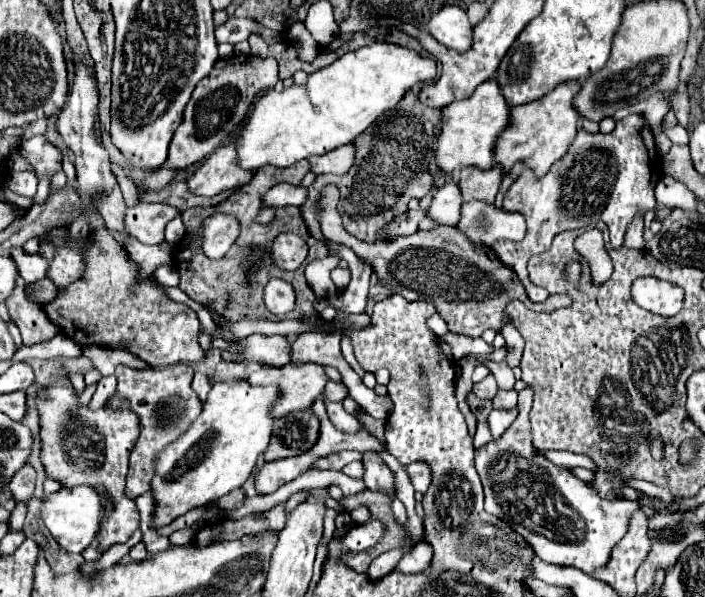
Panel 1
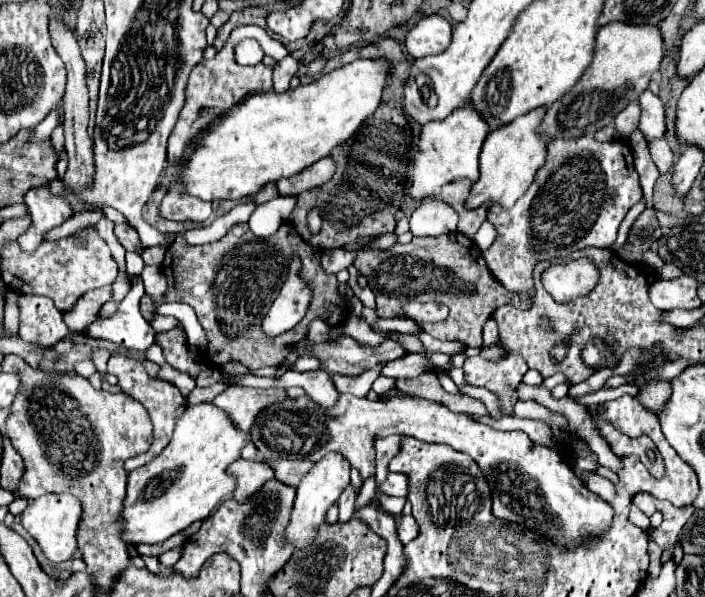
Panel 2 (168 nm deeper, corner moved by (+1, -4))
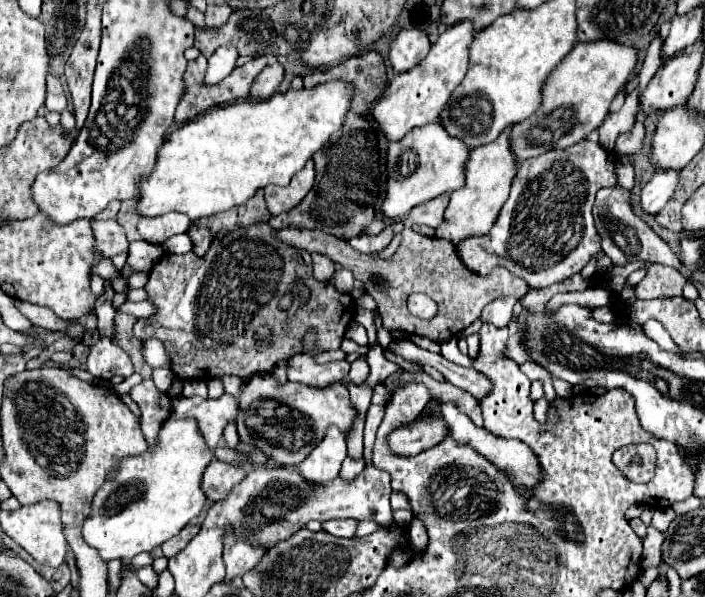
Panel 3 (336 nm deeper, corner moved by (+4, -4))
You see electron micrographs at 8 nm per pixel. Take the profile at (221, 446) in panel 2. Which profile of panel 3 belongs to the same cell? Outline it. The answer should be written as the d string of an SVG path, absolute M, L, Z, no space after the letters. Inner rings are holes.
M169 418L159 432L159 446L141 456L125 458L119 474L107 478L95 494L83 526L85 542L97 548L103 560L131 560L177 536L207 508L201 482L203 470L213 460L215 452L203 440L195 418Z

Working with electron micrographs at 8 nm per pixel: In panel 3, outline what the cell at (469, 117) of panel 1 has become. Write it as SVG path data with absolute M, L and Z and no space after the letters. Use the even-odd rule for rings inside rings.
M441 122L419 126L411 130L405 138L391 142L387 152L387 168L389 168L389 182L387 182L387 198L381 204L381 212L395 220L405 214L417 204L423 204L439 194L449 194L465 186L465 166L469 158L469 146L447 134Z

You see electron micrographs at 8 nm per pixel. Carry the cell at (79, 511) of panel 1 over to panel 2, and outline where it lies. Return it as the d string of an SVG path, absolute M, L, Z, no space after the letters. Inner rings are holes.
M44 494L28 504L28 508L20 514L20 522L24 530L38 542L44 556L50 562L60 564L64 560L70 560L78 548L76 528L78 528L80 514L82 514L82 506L72 494Z

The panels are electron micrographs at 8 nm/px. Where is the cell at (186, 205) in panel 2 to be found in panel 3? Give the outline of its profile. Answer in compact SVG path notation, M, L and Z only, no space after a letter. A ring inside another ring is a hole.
M171 212L171 214L163 214L155 218L145 216L137 224L141 236L151 244L163 244L173 234L187 232L189 226L191 226L191 218L181 212Z

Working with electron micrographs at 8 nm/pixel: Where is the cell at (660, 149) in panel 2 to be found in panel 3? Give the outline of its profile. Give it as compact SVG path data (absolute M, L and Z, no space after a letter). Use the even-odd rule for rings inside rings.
M637 120L633 132L621 134L621 136L617 138L617 142L615 142L615 152L617 152L617 154L623 154L623 156L637 154L637 152L641 152L643 142L645 142L645 126L643 126L643 122Z

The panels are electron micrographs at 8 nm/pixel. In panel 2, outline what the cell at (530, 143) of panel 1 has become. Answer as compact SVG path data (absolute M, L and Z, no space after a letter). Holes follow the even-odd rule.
M544 108L532 110L530 114L524 114L510 122L508 126L502 126L488 134L482 152L480 152L480 178L472 184L470 196L466 198L466 208L474 210L480 206L494 206L498 204L502 210L508 210L514 206L514 202L526 192L526 188L532 184L538 168L544 164L546 158L546 136L540 138L536 134L538 124L544 118Z

